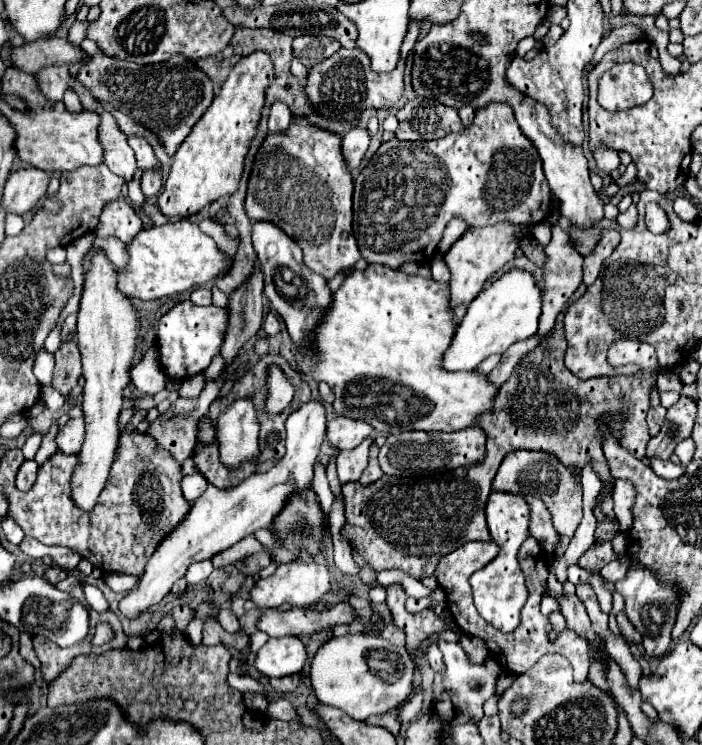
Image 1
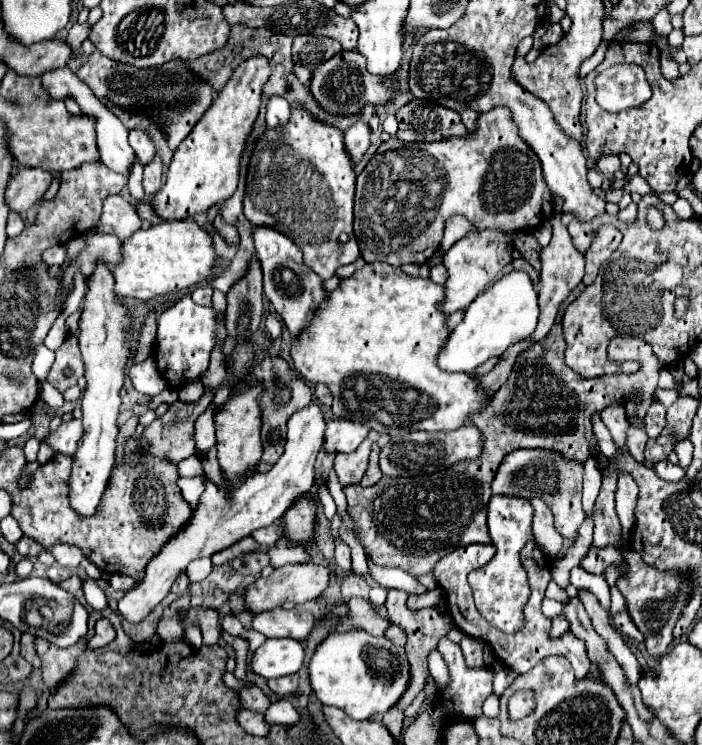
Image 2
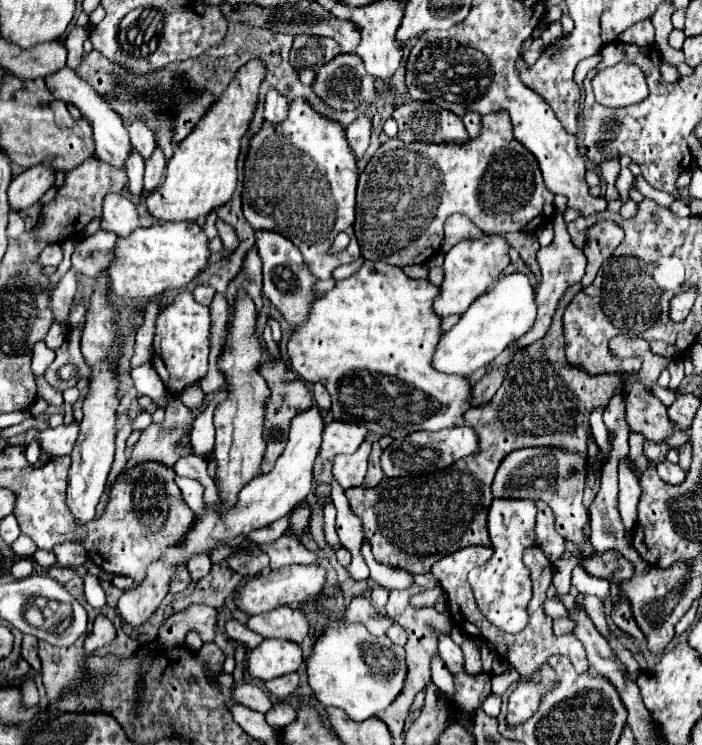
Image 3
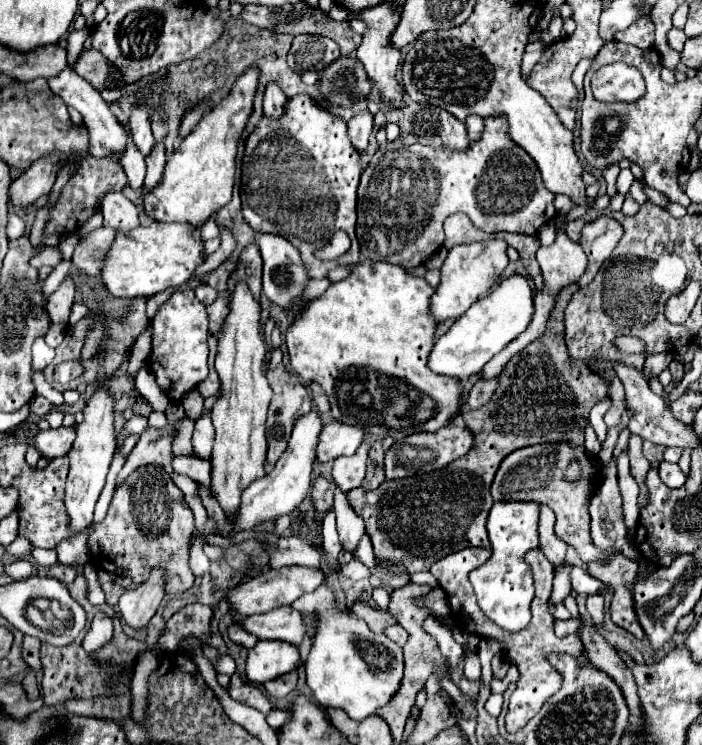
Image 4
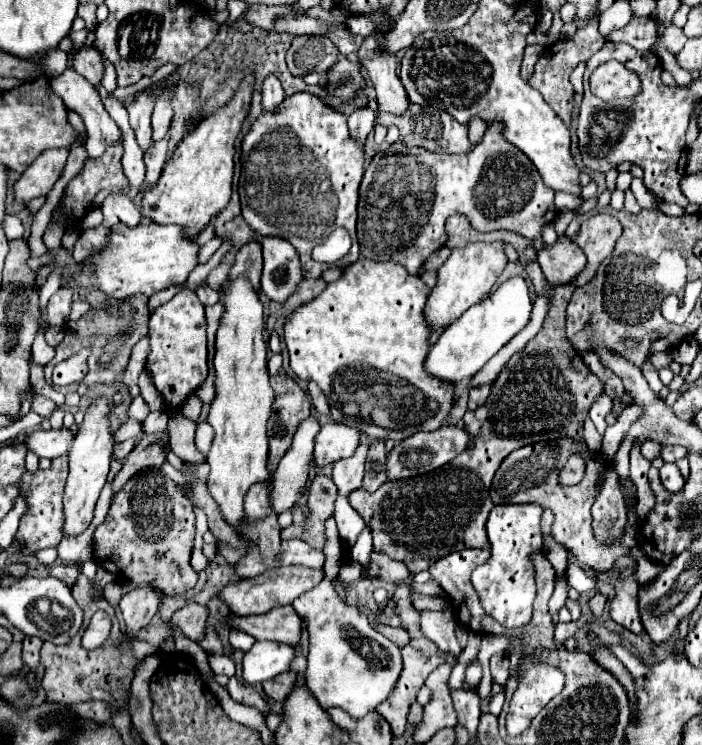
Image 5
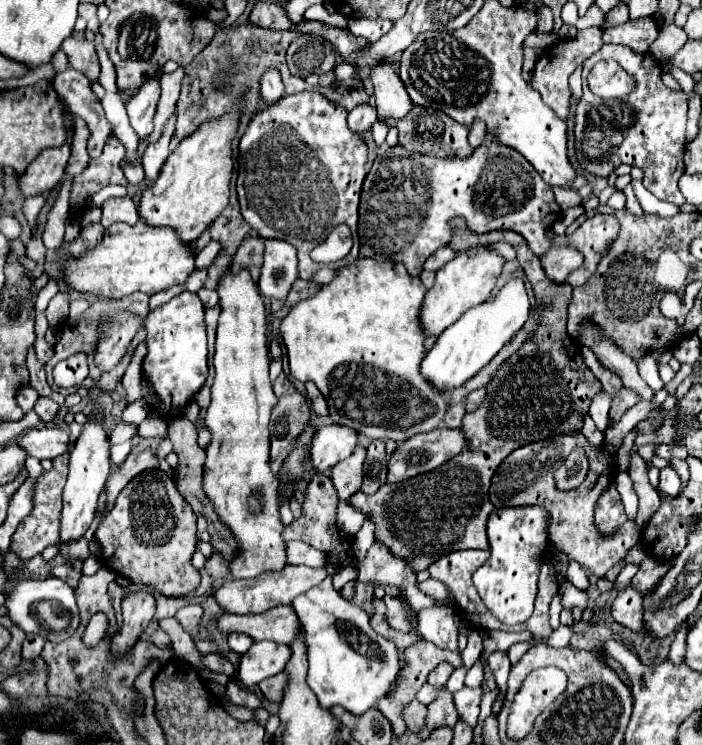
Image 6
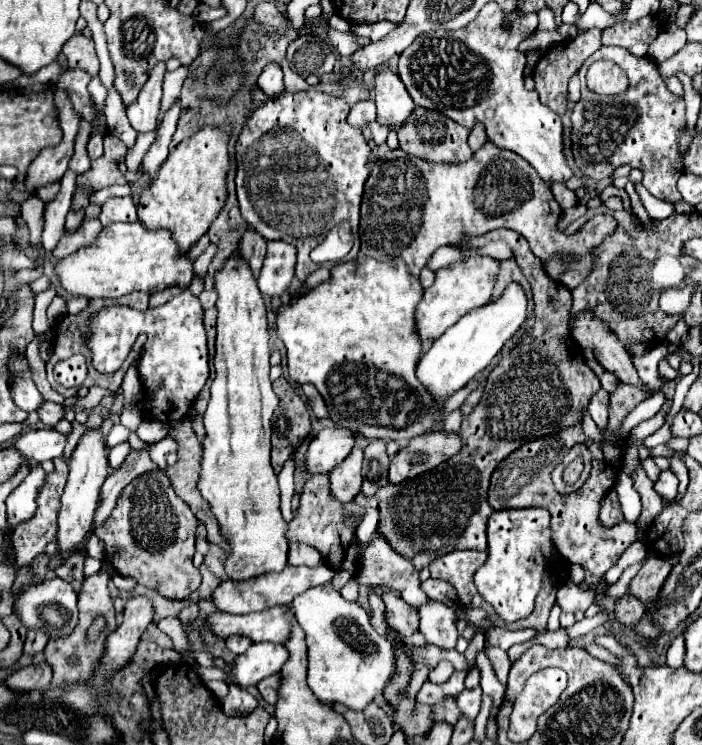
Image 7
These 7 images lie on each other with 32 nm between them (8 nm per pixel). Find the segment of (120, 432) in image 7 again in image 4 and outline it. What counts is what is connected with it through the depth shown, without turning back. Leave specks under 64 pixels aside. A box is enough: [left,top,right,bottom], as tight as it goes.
[124,416,147,436]

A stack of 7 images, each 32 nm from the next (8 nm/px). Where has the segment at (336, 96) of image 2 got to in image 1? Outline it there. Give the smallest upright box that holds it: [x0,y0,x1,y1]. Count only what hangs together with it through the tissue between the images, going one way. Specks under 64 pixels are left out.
[304,20,422,120]

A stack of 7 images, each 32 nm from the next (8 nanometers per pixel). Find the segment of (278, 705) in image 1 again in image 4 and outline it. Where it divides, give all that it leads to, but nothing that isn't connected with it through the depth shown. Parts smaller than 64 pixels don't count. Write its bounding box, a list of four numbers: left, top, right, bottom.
[266,708,290,728]

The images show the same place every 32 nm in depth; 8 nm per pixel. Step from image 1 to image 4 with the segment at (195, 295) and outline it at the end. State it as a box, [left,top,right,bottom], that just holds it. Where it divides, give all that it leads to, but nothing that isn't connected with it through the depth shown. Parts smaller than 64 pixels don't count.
[194,284,216,306]

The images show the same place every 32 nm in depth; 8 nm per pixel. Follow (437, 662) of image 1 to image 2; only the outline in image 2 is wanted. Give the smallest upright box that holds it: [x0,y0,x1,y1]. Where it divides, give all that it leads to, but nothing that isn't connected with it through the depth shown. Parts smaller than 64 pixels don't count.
[428,649,448,686]

